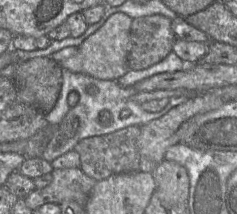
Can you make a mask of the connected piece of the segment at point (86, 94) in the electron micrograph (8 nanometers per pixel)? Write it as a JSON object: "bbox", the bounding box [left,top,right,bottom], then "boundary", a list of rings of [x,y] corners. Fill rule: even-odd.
{"bbox":[41,68,188,163],"boundary":[[[62,68],[62,86],[59,98],[53,109],[45,113],[45,116],[48,123],[53,126],[59,125],[64,118],[65,120],[78,120],[78,128],[76,133],[69,138],[58,136],[58,132],[55,132],[43,151],[41,158],[51,163],[59,156],[71,151],[84,138],[110,134],[133,125],[142,126],[162,117],[172,108],[188,100],[187,96],[172,98],[162,110],[149,112],[131,100],[131,97],[136,93],[138,91],[133,86],[122,86],[116,80],[101,80],[90,75],[74,73],[66,68]],[[71,92],[79,94],[79,101],[74,107],[71,107],[68,103],[68,95]]]}

